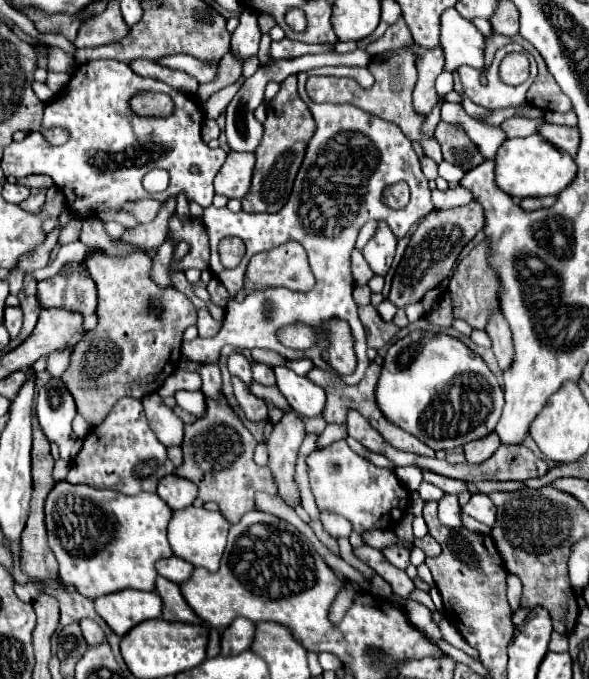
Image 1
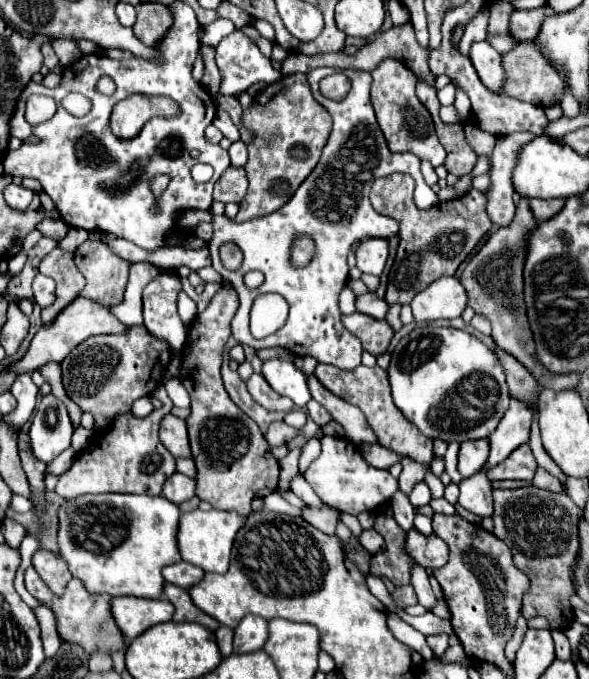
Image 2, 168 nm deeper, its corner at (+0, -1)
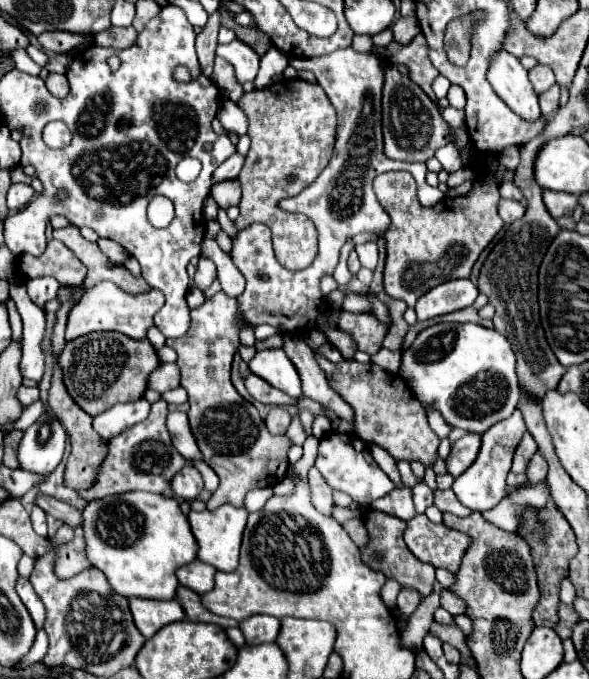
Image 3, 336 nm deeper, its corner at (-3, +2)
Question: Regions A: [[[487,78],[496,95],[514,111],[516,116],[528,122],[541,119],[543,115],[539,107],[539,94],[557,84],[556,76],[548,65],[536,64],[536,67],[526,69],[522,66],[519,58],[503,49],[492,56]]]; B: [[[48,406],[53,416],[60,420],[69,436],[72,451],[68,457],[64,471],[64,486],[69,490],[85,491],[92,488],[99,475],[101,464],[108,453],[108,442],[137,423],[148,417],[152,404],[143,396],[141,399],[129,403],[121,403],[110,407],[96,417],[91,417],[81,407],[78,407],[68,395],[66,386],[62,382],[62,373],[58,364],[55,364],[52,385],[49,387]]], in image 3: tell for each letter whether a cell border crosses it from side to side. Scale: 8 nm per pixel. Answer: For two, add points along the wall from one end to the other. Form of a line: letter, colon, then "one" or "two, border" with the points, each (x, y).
A: two, border (529, 69), (529, 81), (539, 93)
B: two, border (93, 417), (93, 429), (107, 442)

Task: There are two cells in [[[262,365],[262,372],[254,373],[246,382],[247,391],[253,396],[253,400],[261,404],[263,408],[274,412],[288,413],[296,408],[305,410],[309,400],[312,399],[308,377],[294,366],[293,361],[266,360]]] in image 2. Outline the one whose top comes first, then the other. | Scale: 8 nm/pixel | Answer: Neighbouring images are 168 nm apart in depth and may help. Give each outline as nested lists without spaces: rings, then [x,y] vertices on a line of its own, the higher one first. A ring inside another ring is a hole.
[[[266,360],[262,365],[260,374],[269,382],[271,389],[278,395],[291,399],[298,409],[305,410],[312,399],[308,377],[294,366],[293,361]]]
[[[260,373],[251,375],[246,382],[246,387],[253,400],[269,411],[288,413],[297,408],[291,399],[275,393]]]

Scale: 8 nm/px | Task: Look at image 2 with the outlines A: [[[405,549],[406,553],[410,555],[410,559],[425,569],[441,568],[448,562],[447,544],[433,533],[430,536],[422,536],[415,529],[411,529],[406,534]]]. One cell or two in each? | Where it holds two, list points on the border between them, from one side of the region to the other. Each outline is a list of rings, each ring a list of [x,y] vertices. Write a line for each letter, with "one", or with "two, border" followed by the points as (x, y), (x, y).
A: one

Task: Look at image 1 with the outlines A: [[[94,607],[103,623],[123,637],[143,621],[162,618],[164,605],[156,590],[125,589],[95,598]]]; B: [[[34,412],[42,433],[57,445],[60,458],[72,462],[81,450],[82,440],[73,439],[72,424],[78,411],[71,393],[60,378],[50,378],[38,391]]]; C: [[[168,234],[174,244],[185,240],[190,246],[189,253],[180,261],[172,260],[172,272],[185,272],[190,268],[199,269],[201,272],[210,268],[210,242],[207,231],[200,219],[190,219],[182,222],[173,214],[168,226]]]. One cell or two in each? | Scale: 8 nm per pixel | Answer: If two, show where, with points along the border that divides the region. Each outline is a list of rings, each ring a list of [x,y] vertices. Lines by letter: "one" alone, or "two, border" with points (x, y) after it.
A: one
B: one
C: one

